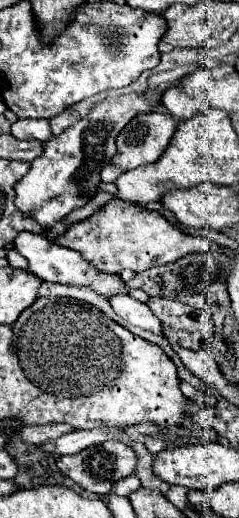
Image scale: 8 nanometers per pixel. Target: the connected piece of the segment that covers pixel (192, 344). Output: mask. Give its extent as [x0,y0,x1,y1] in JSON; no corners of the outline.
[148,298,212,350]

